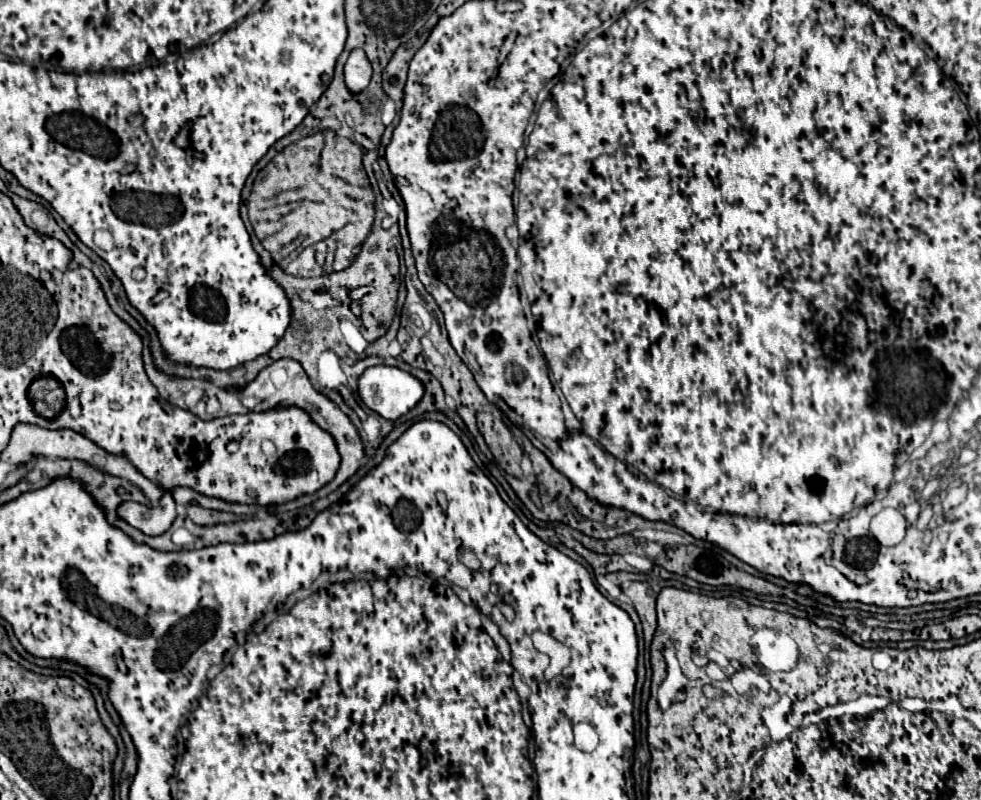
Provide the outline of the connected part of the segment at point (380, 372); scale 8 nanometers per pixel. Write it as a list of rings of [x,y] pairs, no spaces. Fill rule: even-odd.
[[[377,365],[369,367],[359,377],[357,393],[371,411],[381,415],[383,419],[395,421],[419,403],[423,387],[421,381],[407,371]]]

